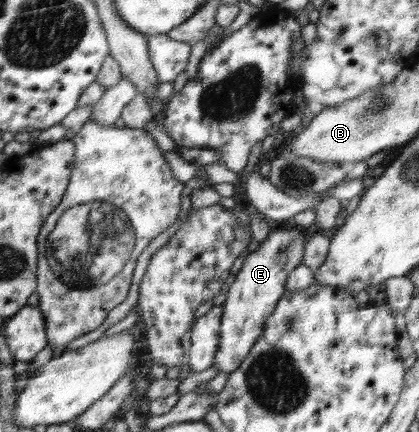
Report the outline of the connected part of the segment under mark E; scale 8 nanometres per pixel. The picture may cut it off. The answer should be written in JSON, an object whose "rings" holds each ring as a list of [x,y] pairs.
{"rings":[[[279,225],[273,226],[272,232],[265,242],[259,245],[259,249],[255,252],[249,253],[249,256],[243,257],[236,270],[237,276],[235,282],[228,289],[226,294],[227,299],[221,306],[224,309],[223,325],[220,331],[219,350],[216,351],[215,364],[218,373],[231,374],[235,371],[252,351],[252,347],[259,341],[261,334],[264,334],[264,327],[267,325],[268,319],[272,316],[273,311],[279,305],[279,301],[284,297],[287,290],[288,277],[297,266],[303,263],[303,247],[305,246],[305,237],[301,231],[297,229],[281,229],[280,226],[293,226],[293,225]]]}

